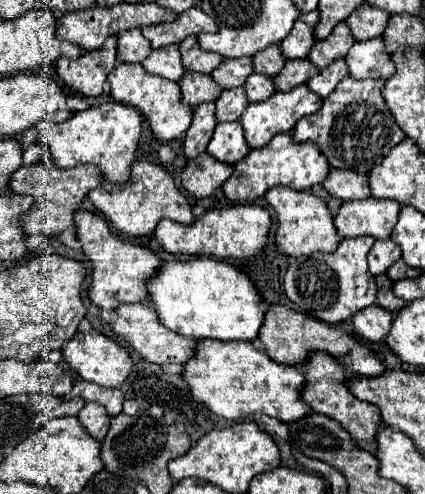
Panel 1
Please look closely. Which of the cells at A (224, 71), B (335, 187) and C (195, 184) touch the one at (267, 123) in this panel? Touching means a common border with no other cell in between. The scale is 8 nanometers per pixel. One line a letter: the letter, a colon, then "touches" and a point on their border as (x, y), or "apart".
A: apart
B: apart
C: apart

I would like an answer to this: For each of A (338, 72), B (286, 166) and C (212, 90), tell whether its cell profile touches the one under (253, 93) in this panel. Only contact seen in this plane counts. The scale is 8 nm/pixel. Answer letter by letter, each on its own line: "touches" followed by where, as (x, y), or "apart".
A: apart
B: apart
C: apart

